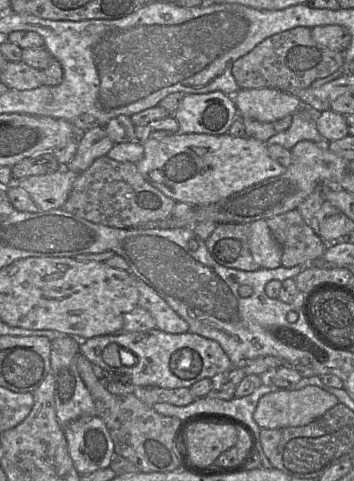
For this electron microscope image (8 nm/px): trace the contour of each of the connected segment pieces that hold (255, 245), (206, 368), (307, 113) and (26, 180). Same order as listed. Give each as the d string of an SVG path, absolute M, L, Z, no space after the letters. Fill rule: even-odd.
M267 220L242 225L248 225L248 246L259 266L266 269L280 267L282 248L273 237Z
M152 329L143 332L120 332L116 334L96 336L86 339L79 344L79 351L93 365L114 374L121 380L136 387L160 387L160 388L190 388L194 383L216 375L226 373L235 366L242 369L246 375L262 375L269 370L275 370L288 364L285 360L275 356L260 356L253 359L244 359L237 364L232 364L222 347L214 340L202 337L190 331L182 334L172 334ZM115 343L131 351L137 358L133 366L111 367L103 361L104 348Z
M301 104L292 116L292 123L288 129L277 133L265 142L268 145L278 144L291 150L298 142L308 140L317 144L325 144L327 141L316 128L316 119L321 112L307 104Z
M65 167L44 175L27 176L14 180L13 184L24 189L39 210L61 208L67 200L78 173Z

